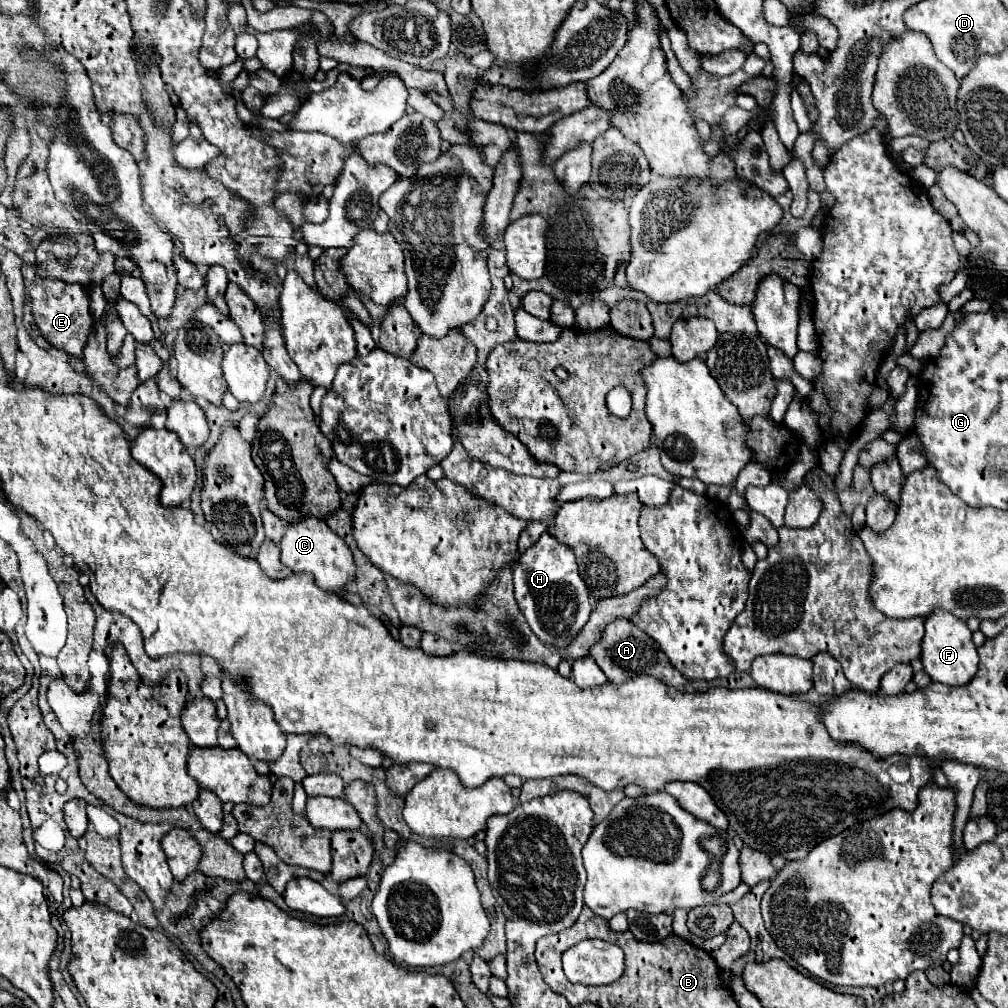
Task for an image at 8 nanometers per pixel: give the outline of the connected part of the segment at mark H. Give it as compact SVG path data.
M542 534L538 542L518 554L514 568L514 596L532 632L542 642L552 644L560 650L564 650L564 646L572 642L572 638L582 630L592 612L590 590L580 578L572 548L558 542L550 534Z

